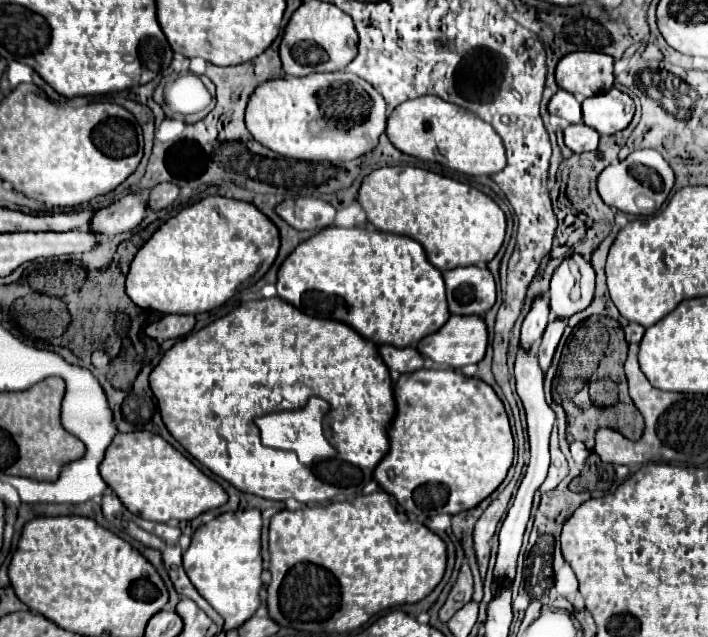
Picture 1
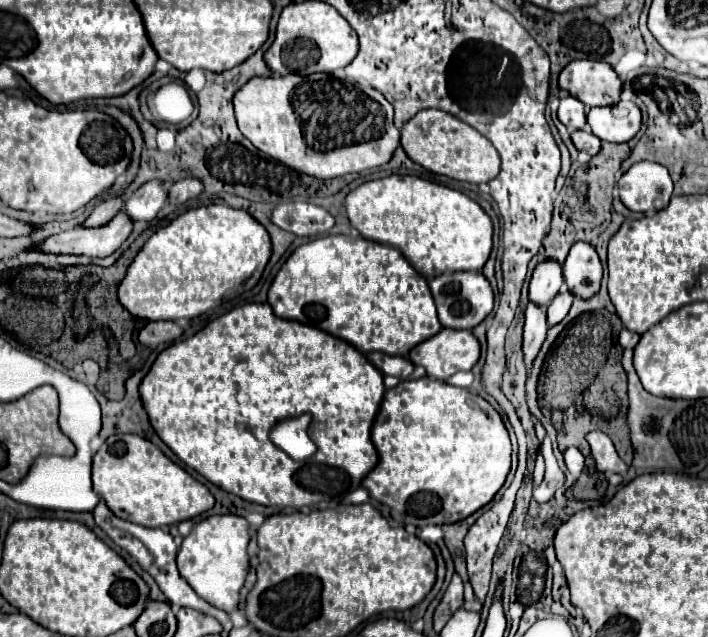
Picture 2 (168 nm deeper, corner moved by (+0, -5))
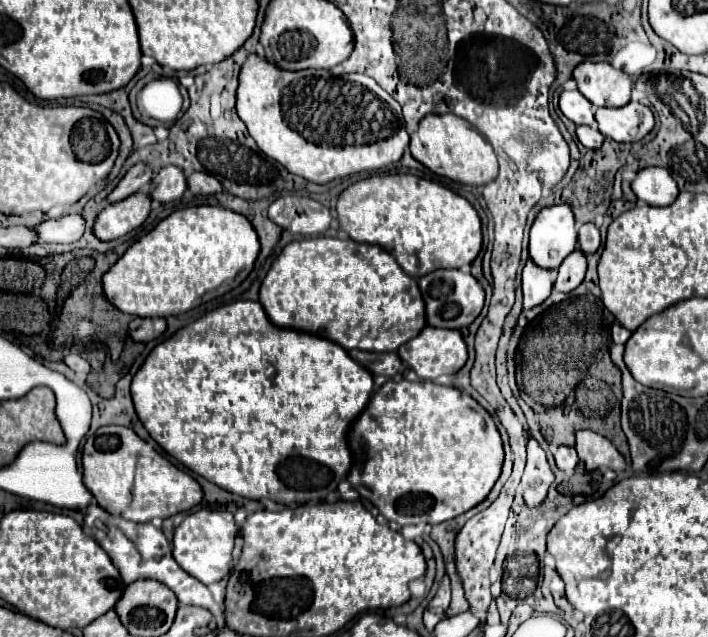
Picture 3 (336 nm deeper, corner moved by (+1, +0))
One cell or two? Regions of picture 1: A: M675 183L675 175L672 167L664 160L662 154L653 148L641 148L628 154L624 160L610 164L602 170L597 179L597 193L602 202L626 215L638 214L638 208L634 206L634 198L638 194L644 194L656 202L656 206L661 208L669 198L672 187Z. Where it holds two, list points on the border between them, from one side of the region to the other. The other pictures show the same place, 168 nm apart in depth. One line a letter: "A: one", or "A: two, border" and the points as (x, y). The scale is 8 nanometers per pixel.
A: one

